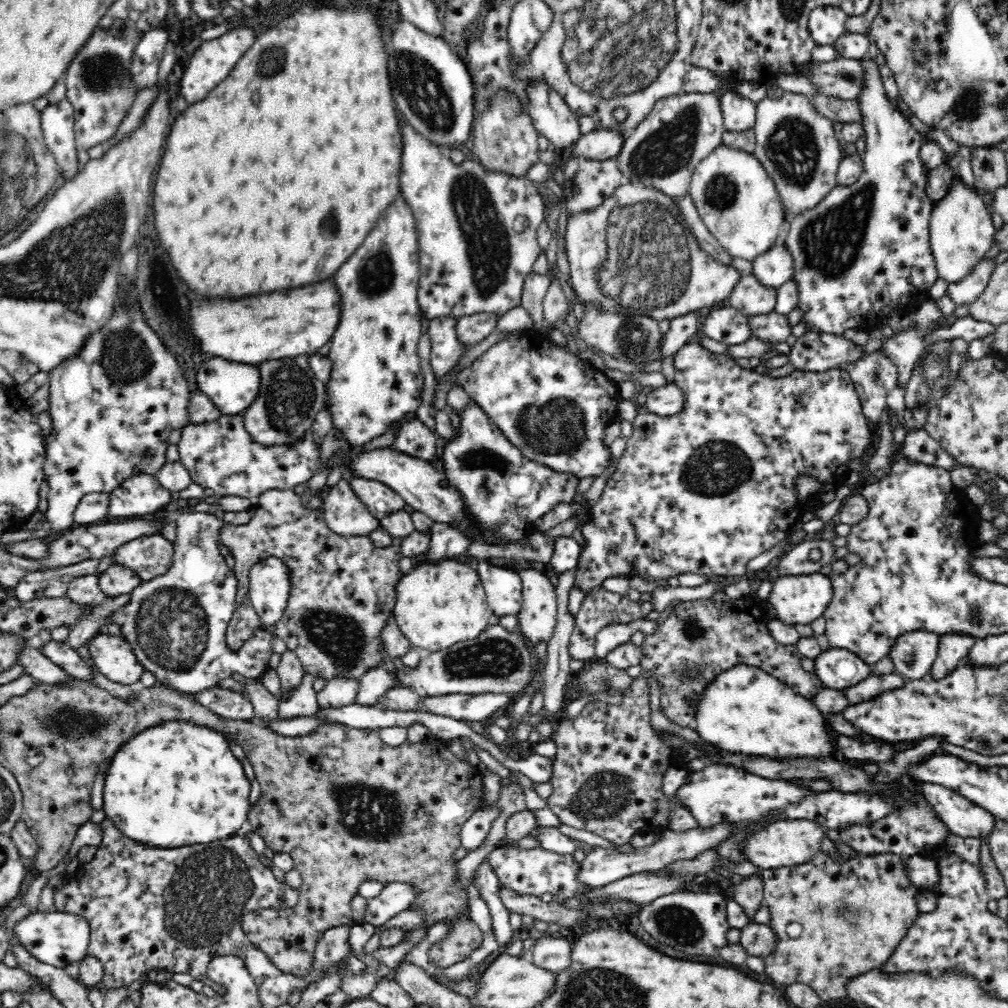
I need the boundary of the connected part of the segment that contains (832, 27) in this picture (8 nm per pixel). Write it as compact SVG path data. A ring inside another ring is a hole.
M824 5L813 8L809 14L810 36L818 45L831 45L846 31L850 15L837 6Z

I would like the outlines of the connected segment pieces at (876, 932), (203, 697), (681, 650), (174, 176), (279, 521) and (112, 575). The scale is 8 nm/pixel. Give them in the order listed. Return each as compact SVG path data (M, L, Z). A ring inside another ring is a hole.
M703 850L696 858L680 858L663 869L638 873L646 877L660 877L660 879L673 879L674 877L686 877L688 880L697 875L704 875L711 871L714 865L723 867L740 875L757 876L763 887L763 902L771 912L771 921L768 925L774 929L776 935L776 950L774 954L766 956L766 974L773 982L790 986L790 984L804 984L809 986L822 1001L841 999L846 997L845 984L850 977L876 969L881 965L897 947L897 942L905 936L906 929L913 924L913 920L920 913L914 894L928 890L919 890L911 886L907 881L903 869L903 856L892 853L880 853L862 857L844 858L844 862L838 865L833 862L830 855L818 852L810 862L800 866L782 868L760 868L750 860L740 864L729 864L722 860L714 850ZM788 924L800 924L802 932L797 938L791 938L786 932Z
M221 687L210 688L202 694L194 694L190 697L196 699L200 705L206 707L214 714L227 719L250 721L253 719L252 703L239 692Z
M749 596L726 598L724 602L717 602L712 597L682 601L654 632L644 635L639 647L642 651L642 669L652 674L658 683L660 712L682 728L695 727L693 704L704 685L730 666L744 664L760 668L806 699L824 687L816 675L802 669L802 655L796 645L776 641L768 629L763 604Z
M374 4L364 5L368 7L366 12L362 12L360 8L356 10L312 10L308 6L304 6L300 12L296 12L292 18L283 20L275 27L268 29L266 34L262 34L256 44L244 54L244 58L236 64L236 68L230 72L230 76L220 84L216 86L202 102L196 102L189 105L186 110L181 112L180 116L176 118L174 124L171 126L170 132L166 138L166 148L164 153L161 154L160 168L156 172L156 180L154 180L154 198L152 198L152 210L154 210L154 228L156 228L156 238L162 246L162 250L168 254L172 266L176 268L178 272L178 278L202 300L216 300L216 298L226 298L226 300L240 300L244 296L258 296L258 294L272 294L272 292L282 292L282 290L292 290L296 286L304 286L304 284L310 284L310 282L320 282L328 276L332 276L364 242L364 238L368 236L368 232L376 226L382 210L386 210L389 204L401 194L399 186L400 176L400 156L402 154L402 142L400 142L400 132L398 132L398 114L394 110L394 102L392 102L392 96L390 96L390 86L388 86L388 68L386 68L386 54L384 54L384 44L382 44L382 30L378 25L380 14L377 6Z
M293 489L269 490L254 502L254 517L244 526L225 524L221 542L230 549L234 557L237 578L236 602L233 616L229 620L226 644L234 650L243 646L256 630L258 615L249 600L249 571L261 560L274 557L288 567L290 596L288 606L277 623L270 626L274 636L286 642L287 648L296 654L305 675L322 678L327 683L332 678L362 680L367 671L385 667L382 644L382 630L392 621L392 609L396 598L396 582L403 573L399 571L402 552L396 546L376 547L368 536L346 537L335 534L323 518L323 507L305 508L301 495Z
M118 562L108 566L98 577L99 588L107 597L115 597L122 594L130 595L130 592L142 582L136 570Z

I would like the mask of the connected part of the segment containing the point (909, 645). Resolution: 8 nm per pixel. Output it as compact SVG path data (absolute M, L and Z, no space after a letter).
M914 629L896 639L889 656L904 678L927 678L938 656L939 635Z

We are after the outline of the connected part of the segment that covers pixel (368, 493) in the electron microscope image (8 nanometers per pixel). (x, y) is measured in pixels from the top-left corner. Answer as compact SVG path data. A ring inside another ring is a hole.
M351 478L349 482L352 490L378 521L406 506L405 500L395 490L381 482L365 478Z

